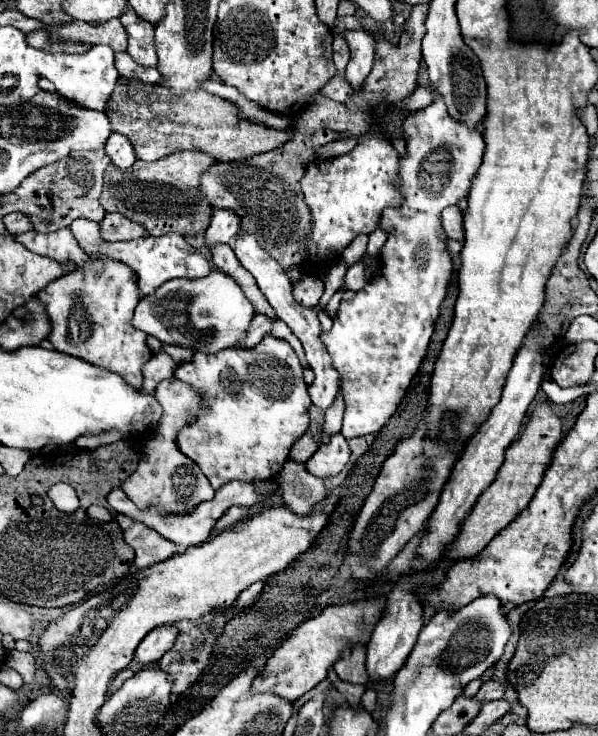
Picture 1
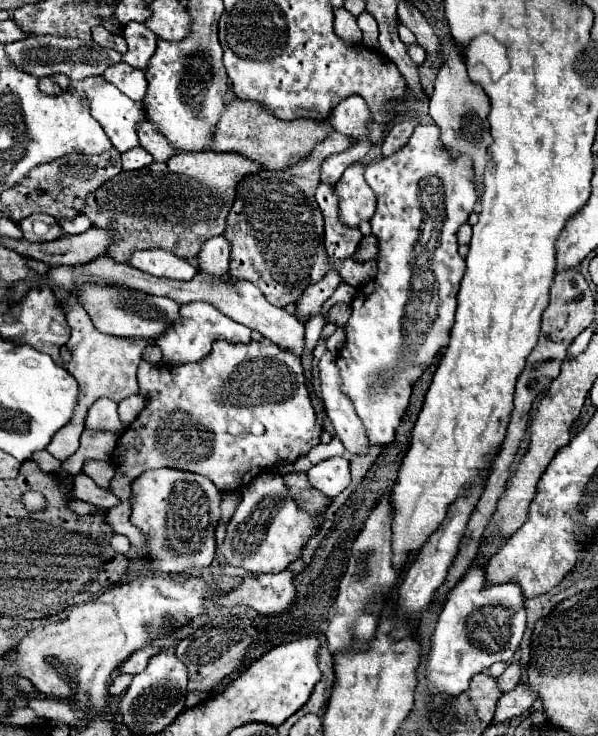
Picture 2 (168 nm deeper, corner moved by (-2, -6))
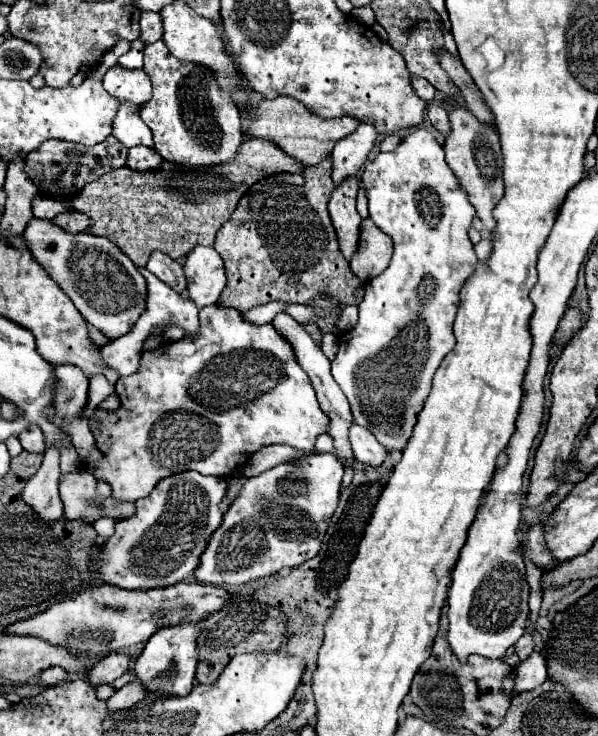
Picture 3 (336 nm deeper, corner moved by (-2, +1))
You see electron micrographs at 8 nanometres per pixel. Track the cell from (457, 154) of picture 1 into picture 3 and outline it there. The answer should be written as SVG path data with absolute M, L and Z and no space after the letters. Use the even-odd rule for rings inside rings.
M413 128L393 152L379 152L363 168L363 188L369 200L371 220L391 236L395 252L387 270L365 284L365 296L359 304L359 322L353 330L339 336L339 352L331 362L333 378L351 404L357 424L377 436L387 450L403 450L417 422L417 412L429 394L431 378L441 360L455 346L453 320L459 304L459 290L473 274L477 256L467 236L475 208L463 190L459 178L445 162L443 146L423 128Z

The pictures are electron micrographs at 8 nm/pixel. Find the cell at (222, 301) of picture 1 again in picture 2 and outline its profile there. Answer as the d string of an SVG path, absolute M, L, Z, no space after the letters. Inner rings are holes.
M95 283L77 285L73 291L79 293L79 301L83 303L85 311L89 313L93 325L101 333L107 333L113 337L153 339L179 319L179 313L177 313L179 305L169 297L155 297L155 295L127 289L127 287L109 287L109 285L95 285Z

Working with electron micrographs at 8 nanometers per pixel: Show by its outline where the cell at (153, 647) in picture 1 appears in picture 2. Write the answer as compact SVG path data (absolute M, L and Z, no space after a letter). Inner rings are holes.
M149 645L149 647L143 647L143 649L135 651L135 653L119 667L119 673L127 673L127 675L141 673L141 671L147 667L147 659L153 657L157 651L159 651L157 645Z

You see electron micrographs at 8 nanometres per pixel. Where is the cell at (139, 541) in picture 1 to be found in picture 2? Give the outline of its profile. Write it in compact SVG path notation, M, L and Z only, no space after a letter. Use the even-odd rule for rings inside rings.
M219 339L219 341L213 343L213 349L211 349L211 353L209 353L207 357L203 357L201 361L195 361L195 363L185 363L185 365L153 365L153 363L141 361L141 363L139 363L137 379L139 379L139 395L147 401L147 405L145 405L145 409L139 413L139 417L123 431L123 435L121 435L121 439L119 439L121 445L117 445L117 449L113 451L113 461L115 461L115 465L117 465L117 469L115 469L115 477L111 479L111 491L113 491L113 495L119 497L119 505L111 507L111 509L105 513L105 515L107 515L105 519L107 519L107 523L113 527L115 533L121 533L121 535L129 537L131 547L133 547L141 557L143 557L143 553L145 553L145 537L139 533L139 529L129 527L129 525L131 525L131 523L129 523L129 515L131 515L131 497L133 497L133 493L131 493L131 483L133 483L141 473L145 473L145 471L149 471L149 469L161 469L161 467L171 467L171 469L179 469L179 471L191 471L191 473L199 473L199 475L211 479L219 491L227 493L227 491L235 491L237 487L243 489L243 487L257 475L257 471L261 471L261 469L271 469L277 461L287 461L287 463L295 461L299 455L305 455L311 447L315 447L315 445L319 443L319 439L321 439L321 431L323 431L323 429L319 427L319 421L317 421L317 415L315 415L315 409L313 409L313 403L311 403L309 381L307 381L307 377L305 377L305 373L303 373L303 367L301 367L299 357L289 355L287 349L281 349L279 345L271 343L269 339L249 341L249 343L227 343L227 341Z

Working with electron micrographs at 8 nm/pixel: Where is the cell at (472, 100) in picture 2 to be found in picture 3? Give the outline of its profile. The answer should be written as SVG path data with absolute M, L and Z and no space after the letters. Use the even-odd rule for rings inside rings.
M457 102L451 104L449 108L449 124L451 130L445 136L445 158L449 168L455 172L455 176L461 180L463 188L469 194L469 202L477 208L477 216L481 218L483 226L487 232L495 228L495 220L491 210L503 196L503 178L501 178L501 168L503 168L503 158L501 158L501 148L499 148L499 136L491 124L485 124L477 120L467 108L459 106Z

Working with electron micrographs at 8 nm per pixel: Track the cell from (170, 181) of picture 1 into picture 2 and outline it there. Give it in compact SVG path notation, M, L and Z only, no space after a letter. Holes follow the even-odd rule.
M179 153L173 155L167 163L151 163L139 171L121 171L87 197L83 215L87 215L95 227L115 231L117 241L109 245L105 255L109 255L117 263L127 263L131 251L135 253L139 249L165 249L181 259L191 259L197 257L201 245L207 239L217 237L225 231L227 215L235 201L237 183L243 179L243 175L251 175L261 169L263 167L259 163L253 163L239 153Z

